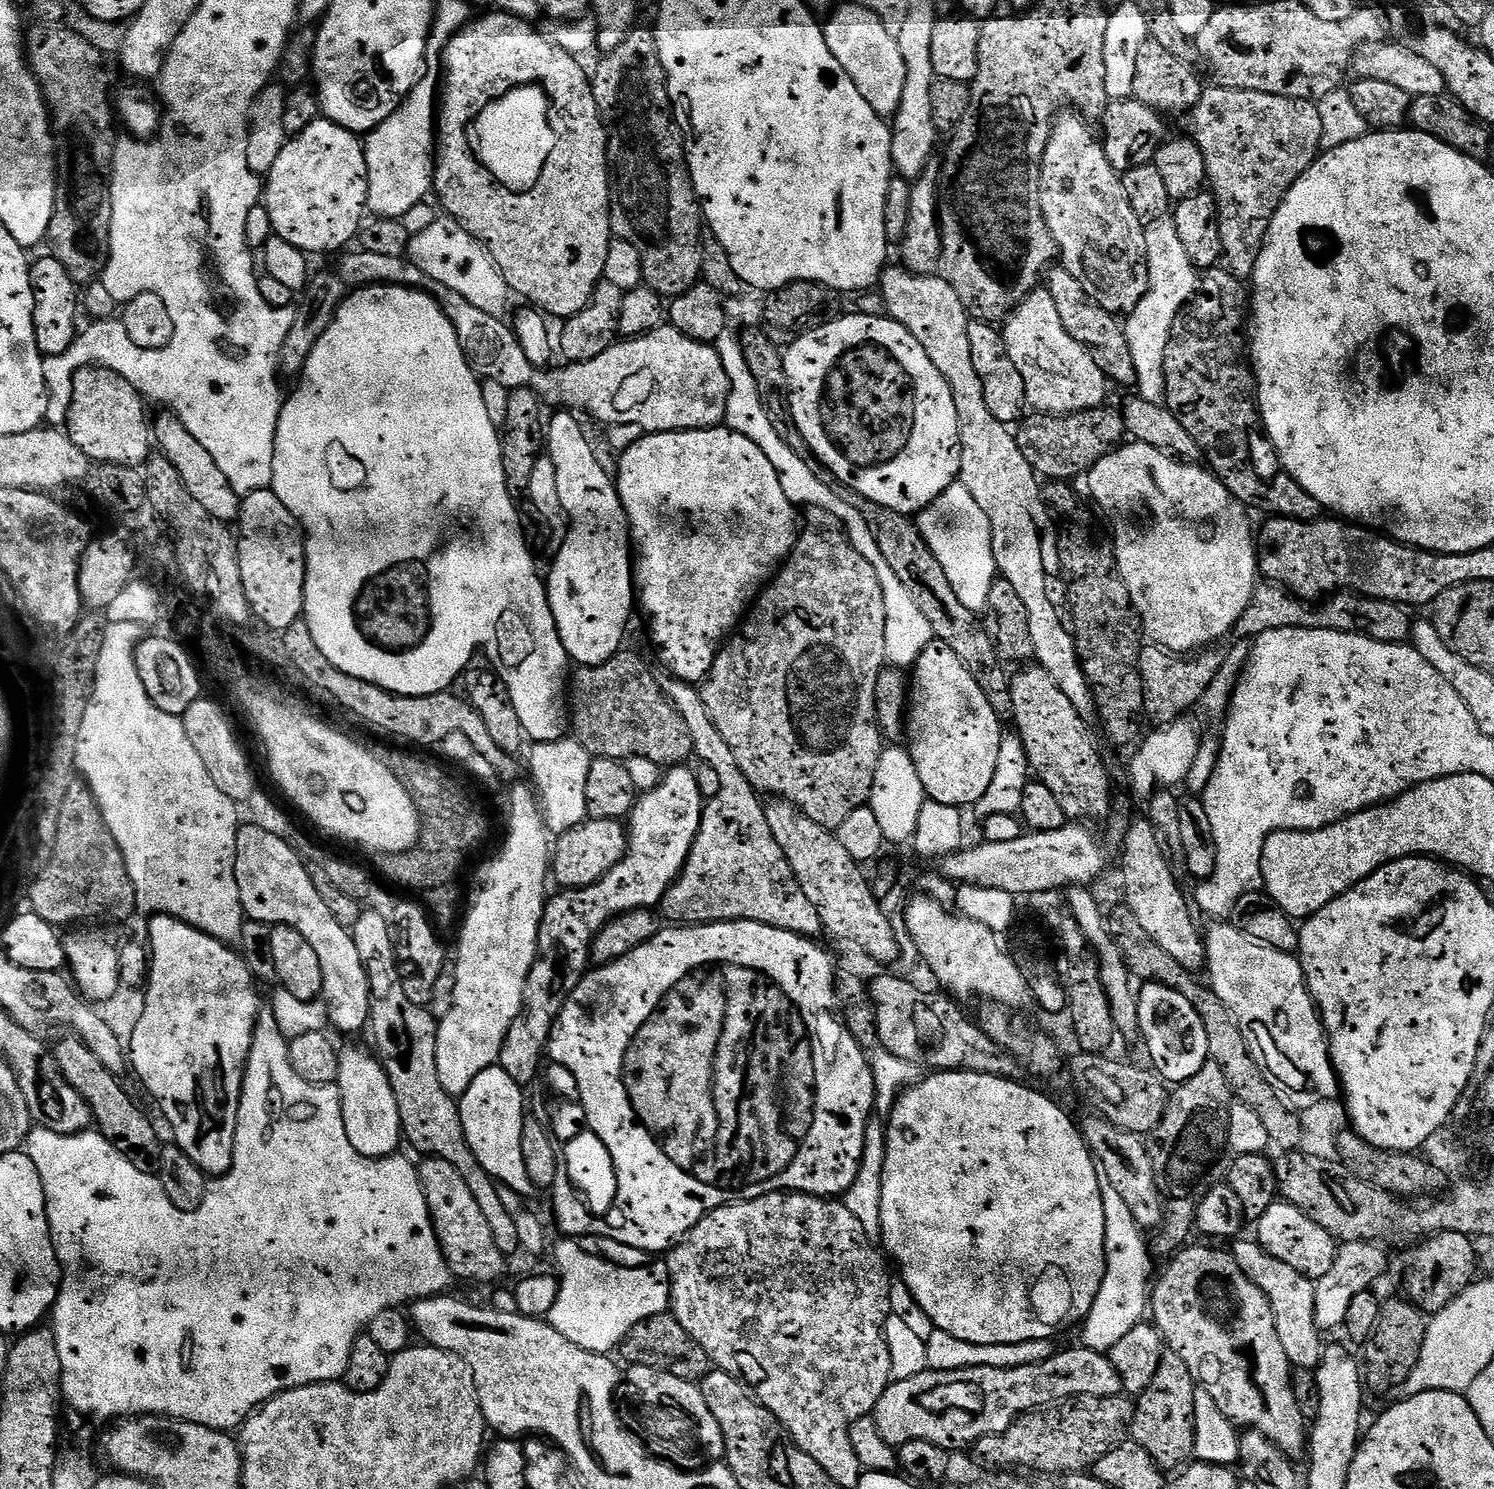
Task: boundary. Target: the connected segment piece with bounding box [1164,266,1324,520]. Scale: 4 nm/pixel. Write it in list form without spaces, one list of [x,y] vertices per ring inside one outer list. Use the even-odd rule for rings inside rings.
[[[1227,267],[1209,268],[1199,277],[1198,295],[1188,301],[1188,307],[1172,327],[1172,337],[1166,346],[1164,377],[1166,404],[1186,426],[1190,438],[1198,442],[1207,467],[1224,483],[1226,490],[1247,509],[1258,508],[1264,514],[1285,516],[1287,520],[1319,520],[1323,508],[1316,498],[1298,486],[1287,475],[1271,438],[1264,431],[1260,415],[1256,374],[1250,363],[1250,344],[1246,339],[1246,321],[1250,316],[1250,296],[1245,285]]]

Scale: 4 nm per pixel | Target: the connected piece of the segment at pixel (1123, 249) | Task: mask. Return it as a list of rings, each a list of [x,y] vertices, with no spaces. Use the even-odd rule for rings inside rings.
[[[1072,110],[1065,111],[1057,116],[1053,123],[1052,133],[1044,151],[1044,163],[1040,167],[1040,201],[1042,202],[1044,221],[1056,243],[1062,267],[1070,274],[1074,274],[1074,278],[1078,278],[1078,282],[1082,282],[1082,286],[1092,295],[1092,299],[1095,300],[1096,304],[1113,314],[1121,314],[1120,312],[1131,314],[1138,304],[1142,302],[1144,295],[1148,293],[1148,234],[1146,225],[1144,221],[1138,218],[1138,214],[1134,214],[1134,206],[1130,206],[1130,198],[1126,194],[1126,186],[1121,173],[1117,172],[1115,166],[1106,158],[1106,150],[1101,137],[1097,133],[1095,136],[1092,133],[1091,126],[1087,123],[1091,124],[1083,115],[1077,114]]]

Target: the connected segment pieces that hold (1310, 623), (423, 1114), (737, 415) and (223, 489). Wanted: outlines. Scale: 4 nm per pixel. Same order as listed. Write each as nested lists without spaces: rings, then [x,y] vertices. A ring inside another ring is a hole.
[[[1264,582],[1252,596],[1252,605],[1236,623],[1234,632],[1240,638],[1255,638],[1266,634],[1266,630],[1286,630],[1287,628],[1325,628],[1335,632],[1353,632],[1368,636],[1378,642],[1403,644],[1412,635],[1413,617],[1408,617],[1409,609],[1389,600],[1379,600],[1369,596],[1357,596],[1355,592],[1341,591],[1327,597],[1319,606],[1307,600],[1300,600],[1284,587]]]
[[[364,910],[361,911],[358,922],[350,931],[354,938],[354,946],[358,946],[358,958],[362,958],[364,969],[368,975],[368,985],[372,991],[370,1010],[368,1011],[370,1033],[372,1032],[373,1038],[376,1039],[377,1049],[375,1048],[375,1051],[390,1078],[394,1098],[398,1098],[398,1114],[400,1115],[403,1139],[407,1143],[409,1140],[418,1151],[424,1152],[420,1154],[425,1157],[442,1158],[446,1162],[450,1162],[450,1166],[454,1166],[454,1170],[458,1170],[458,1174],[462,1174],[466,1186],[470,1186],[470,1194],[474,1194],[475,1200],[478,1201],[478,1207],[482,1209],[482,1215],[486,1217],[486,1222],[490,1222],[490,1230],[494,1230],[494,1242],[498,1242],[498,1250],[502,1250],[505,1257],[512,1258],[515,1252],[517,1254],[521,1251],[514,1213],[506,1210],[506,1206],[502,1206],[502,1201],[498,1198],[496,1181],[490,1174],[486,1174],[486,1170],[482,1170],[482,1162],[478,1162],[478,1158],[474,1158],[474,1150],[470,1150],[470,1142],[466,1142],[466,1134],[462,1130],[459,1103],[450,1094],[446,1094],[446,1090],[442,1090],[442,1081],[438,1079],[438,1062],[436,1061],[438,1021],[428,1008],[414,1006],[414,1002],[410,1002],[410,998],[406,998],[406,990],[402,990],[400,971],[396,969],[396,955],[388,929],[389,923],[389,917],[385,913],[383,916],[380,912]]]
[[[731,327],[722,330],[722,334],[716,340],[714,345],[716,352],[722,358],[722,366],[726,366],[726,374],[730,382],[730,394],[728,395],[728,409],[724,415],[727,427],[732,431],[750,438],[766,458],[770,458],[770,466],[778,470],[778,482],[782,486],[782,491],[786,498],[797,509],[807,510],[809,508],[821,508],[826,510],[836,521],[844,527],[844,533],[850,538],[854,550],[878,570],[878,582],[882,582],[882,594],[886,598],[886,654],[888,655],[887,663],[893,668],[908,670],[915,665],[917,658],[926,650],[926,646],[931,644],[934,637],[930,630],[930,622],[926,622],[922,610],[918,610],[918,602],[902,586],[898,574],[890,570],[890,562],[882,558],[882,550],[878,550],[878,541],[874,534],[870,534],[870,526],[846,498],[838,498],[836,488],[832,484],[822,482],[818,474],[814,474],[812,464],[809,461],[798,458],[782,438],[778,438],[778,430],[774,430],[774,422],[770,422],[770,414],[758,394],[758,386],[754,382],[754,374],[750,374],[750,366],[746,366],[746,354],[744,353],[744,341],[741,333],[737,333]]]
[[[164,410],[160,417],[154,420],[154,440],[159,451],[178,470],[182,477],[182,482],[186,482],[186,490],[190,490],[190,495],[207,510],[211,516],[225,522],[232,522],[240,515],[241,496],[230,486],[226,474],[222,474],[222,469],[218,467],[218,462],[214,462],[210,450],[198,442],[186,428],[175,411]]]

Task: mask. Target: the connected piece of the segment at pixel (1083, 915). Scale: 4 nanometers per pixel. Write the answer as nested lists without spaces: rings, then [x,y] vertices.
[[[1072,886],[1067,889],[1067,911],[1076,919],[1078,926],[1082,926],[1082,934],[1092,944],[1096,951],[1096,957],[1100,960],[1100,977],[1102,986],[1106,990],[1106,998],[1110,998],[1110,1014],[1114,1014],[1114,1026],[1121,1037],[1128,1040],[1137,1039],[1140,1036],[1140,1023],[1138,1022],[1138,992],[1134,985],[1134,977],[1128,971],[1126,962],[1118,950],[1112,933],[1108,930],[1106,912],[1100,909],[1100,904],[1088,893],[1089,889],[1084,886]]]

